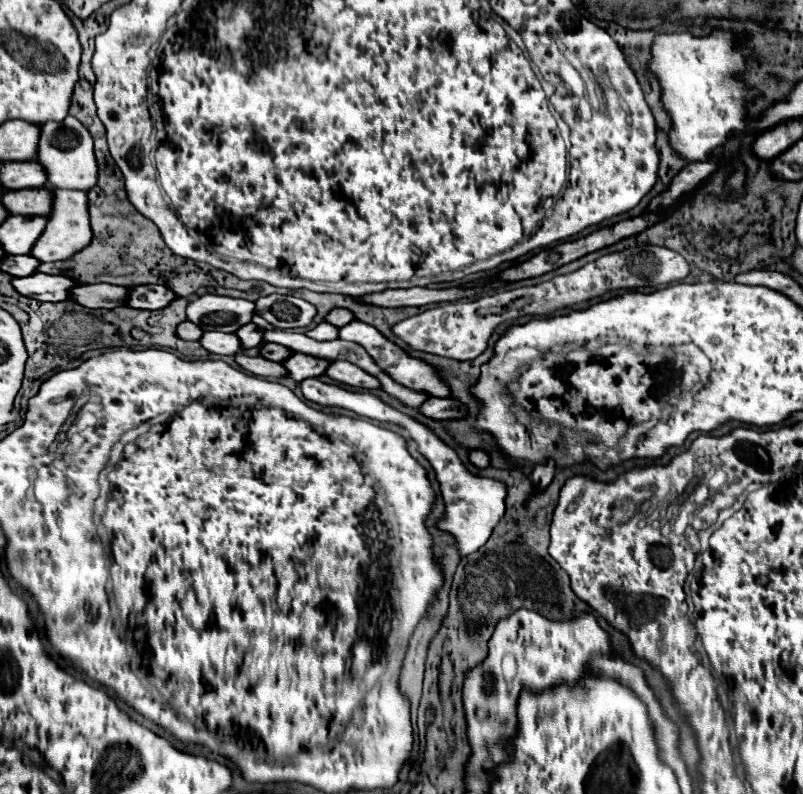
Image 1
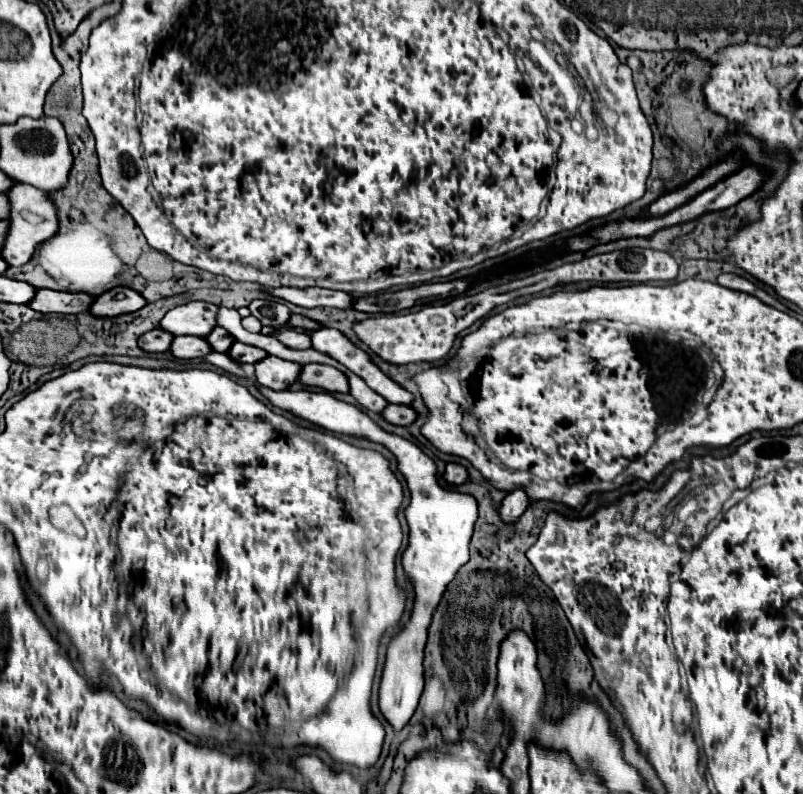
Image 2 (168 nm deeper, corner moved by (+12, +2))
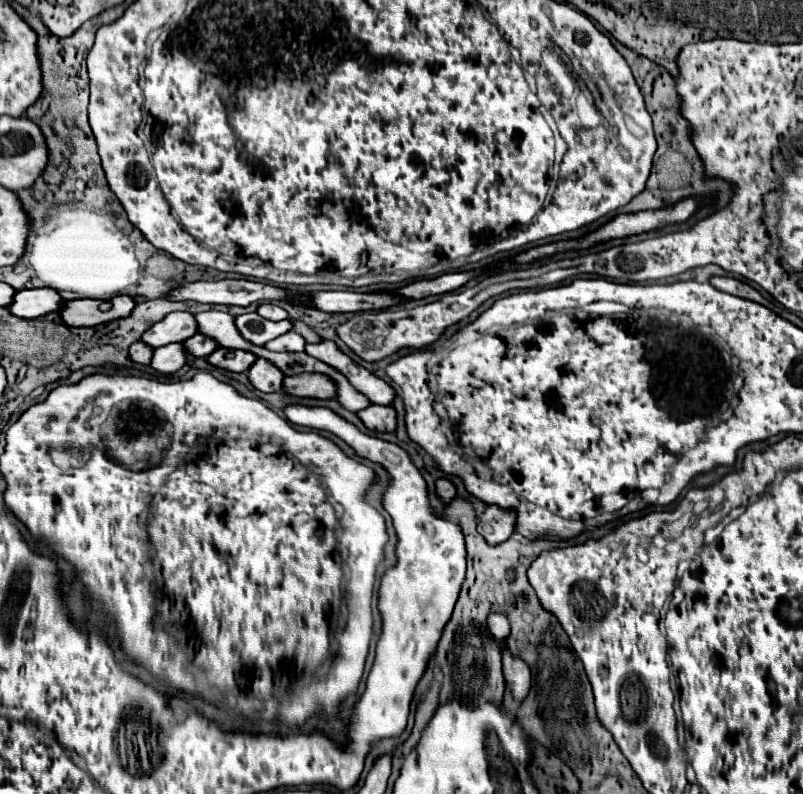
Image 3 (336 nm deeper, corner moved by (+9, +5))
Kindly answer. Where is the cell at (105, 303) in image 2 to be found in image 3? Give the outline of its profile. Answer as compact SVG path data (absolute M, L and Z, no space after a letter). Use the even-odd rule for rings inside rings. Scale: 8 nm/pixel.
M121 294L111 300L69 300L61 316L67 326L97 326L103 322L111 322L115 318L125 318L135 308L131 296Z

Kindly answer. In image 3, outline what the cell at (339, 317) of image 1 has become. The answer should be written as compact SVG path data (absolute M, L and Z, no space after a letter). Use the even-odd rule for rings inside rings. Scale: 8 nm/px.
M243 314L243 316L237 316L235 318L235 324L239 328L239 332L243 332L243 336L247 340L251 340L253 344L267 344L269 340L285 334L287 330L293 328L293 322L287 318L287 320L281 320L281 322L271 322L271 320L265 320L261 318L259 314Z

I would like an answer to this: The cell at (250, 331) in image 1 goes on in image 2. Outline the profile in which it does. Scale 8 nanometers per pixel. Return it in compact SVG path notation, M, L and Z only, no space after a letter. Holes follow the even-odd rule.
M214 327L212 333L206 337L206 343L212 347L212 351L226 353L230 349L230 345L234 343L234 339L222 327Z

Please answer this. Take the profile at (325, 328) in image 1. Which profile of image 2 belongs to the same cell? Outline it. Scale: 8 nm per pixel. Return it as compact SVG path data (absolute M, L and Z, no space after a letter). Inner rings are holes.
M286 329L286 331L280 331L278 333L278 339L280 343L284 343L286 347L292 347L292 349L308 349L312 347L310 343L310 335L306 333L300 333L300 331L294 331L294 329Z

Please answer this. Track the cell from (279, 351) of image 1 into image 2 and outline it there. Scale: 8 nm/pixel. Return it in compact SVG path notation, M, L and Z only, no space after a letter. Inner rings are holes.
M236 341L228 349L228 357L236 363L256 363L256 361L264 359L266 353L262 349L256 349L256 347L250 347L250 345L244 345L244 343Z

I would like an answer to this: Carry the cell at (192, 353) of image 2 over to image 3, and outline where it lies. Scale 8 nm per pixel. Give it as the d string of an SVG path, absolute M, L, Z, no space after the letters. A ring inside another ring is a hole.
M175 342L175 344L167 344L163 348L155 348L151 366L157 372L173 374L173 372L177 372L187 362L187 358L189 358L189 354L187 354L183 342Z

